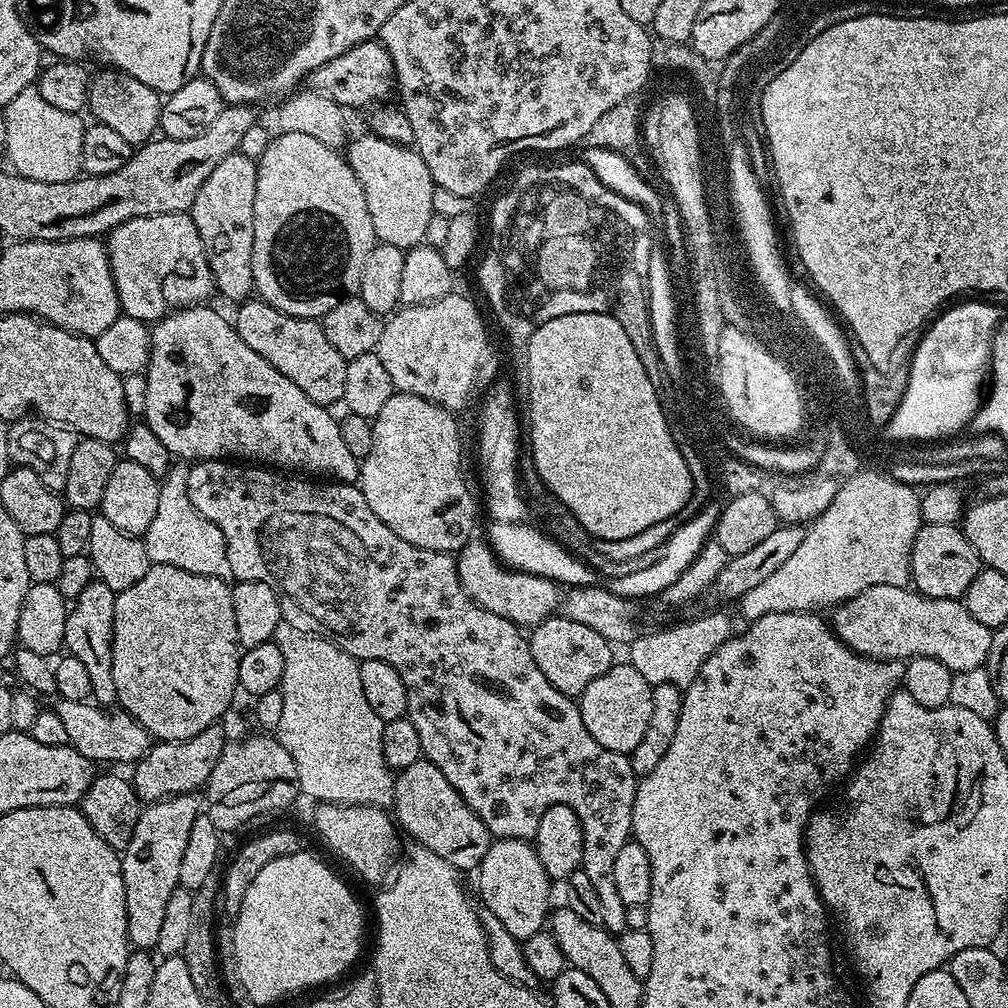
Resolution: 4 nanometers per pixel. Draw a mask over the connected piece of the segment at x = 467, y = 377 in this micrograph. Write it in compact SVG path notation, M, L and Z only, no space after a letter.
M449 294L429 304L409 304L391 313L387 317L375 353L382 358L382 366L386 366L386 374L390 374L390 382L395 391L421 396L430 402L441 404L453 414L460 414L479 388L487 389L496 380L498 370L492 344L488 341L488 328L484 325L475 302L456 295Z

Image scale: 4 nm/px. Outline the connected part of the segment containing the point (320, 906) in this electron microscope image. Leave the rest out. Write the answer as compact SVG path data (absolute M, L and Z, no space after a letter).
M305 850L298 854L286 854L286 858L274 858L274 862L262 866L262 871L234 918L234 962L238 978L246 988L250 1000L257 1006L272 1004L291 992L324 984L340 976L360 956L360 944L366 937L360 933L360 912L356 912L357 893L352 893L322 861Z

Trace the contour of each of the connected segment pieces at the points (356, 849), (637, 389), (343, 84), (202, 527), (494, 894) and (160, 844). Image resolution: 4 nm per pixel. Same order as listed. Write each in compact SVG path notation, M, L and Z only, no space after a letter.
M320 802L315 808L316 828L320 831L321 838L328 843L328 848L334 855L341 856L350 867L356 868L362 879L376 884L384 875L387 877L393 871L397 863L396 855L400 852L401 833L393 817L383 807Z
M583 312L582 314L562 314L562 318L550 318L550 322L542 322L538 330L529 338L526 349L528 356L528 424L526 420L526 432L532 435L532 452L530 458L540 475L541 485L549 488L551 495L582 522L582 526L597 540L617 540L618 538L630 538L634 534L642 534L650 526L657 522L663 522L671 516L680 516L688 501L692 498L692 476L682 450L671 436L670 426L667 425L667 417L660 405L661 393L656 390L656 384L648 373L648 364L642 358L638 358L638 350L634 350L630 338L626 338L626 331L616 321L614 316L598 314L597 312Z
M373 38L361 44L355 44L350 50L346 50L346 54L340 54L338 58L326 62L326 66L312 73L310 84L315 91L323 92L345 110L351 110L351 108L364 108L367 104L376 106L387 101L384 99L391 92L393 95L396 88L396 71L394 62L384 49L384 45L379 39Z
M180 467L169 468L160 480L158 511L154 513L154 522L150 522L150 530L143 534L144 549L152 564L178 566L182 570L190 570L190 574L221 575L228 566L222 530L194 510L188 497L188 468Z
M493 839L474 879L480 887L479 903L484 903L486 911L494 914L494 918L498 918L516 940L522 942L545 931L550 920L548 903L552 900L554 884L548 879L546 866L542 866L535 847L529 841Z
M183 792L180 796L153 800L141 807L138 826L134 826L134 838L130 838L130 846L122 849L120 865L126 886L126 926L128 942L133 949L152 950L158 942L166 902L170 902L174 890L180 887L178 873L186 841L190 839L190 826L194 826L194 818L202 815L202 800L198 797Z

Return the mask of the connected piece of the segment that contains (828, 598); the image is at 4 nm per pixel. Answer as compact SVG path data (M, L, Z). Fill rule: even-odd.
M859 470L840 484L834 502L826 506L822 515L807 525L798 550L774 574L770 574L754 590L746 590L738 607L751 622L775 612L811 612L835 609L850 598L862 594L870 586L905 586L912 575L912 547L922 523L920 516L921 493L915 487L896 481L890 474Z

